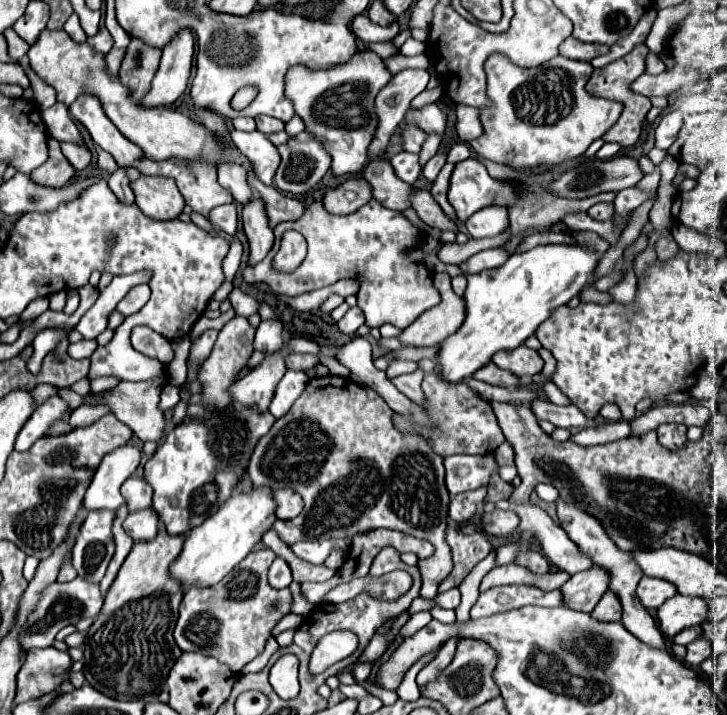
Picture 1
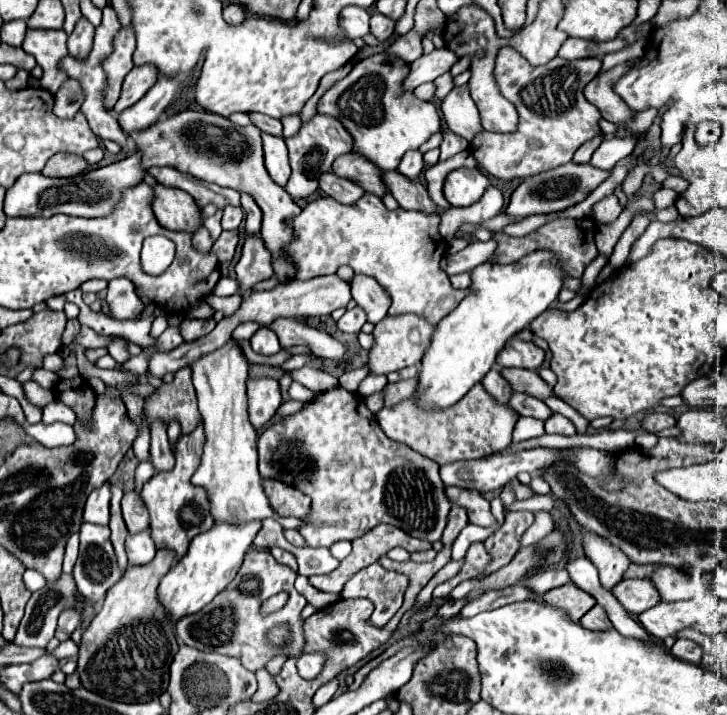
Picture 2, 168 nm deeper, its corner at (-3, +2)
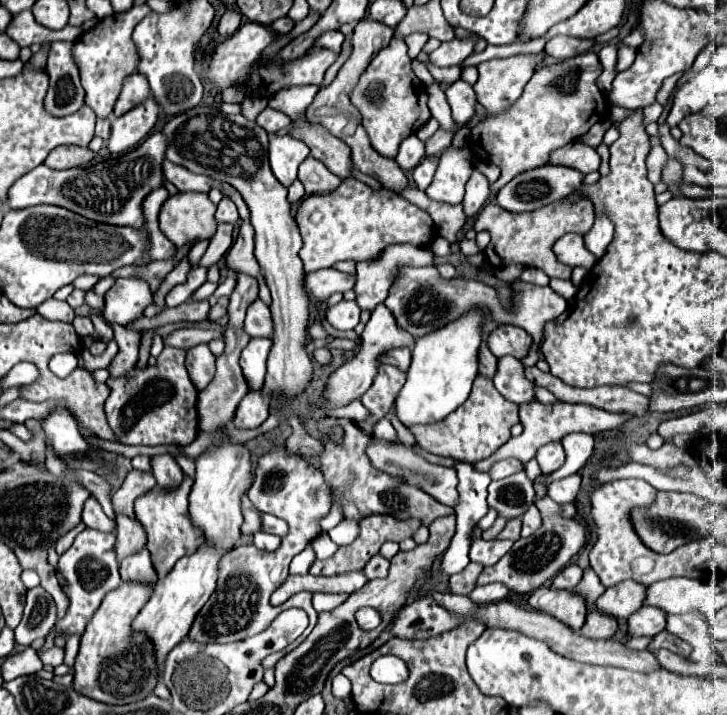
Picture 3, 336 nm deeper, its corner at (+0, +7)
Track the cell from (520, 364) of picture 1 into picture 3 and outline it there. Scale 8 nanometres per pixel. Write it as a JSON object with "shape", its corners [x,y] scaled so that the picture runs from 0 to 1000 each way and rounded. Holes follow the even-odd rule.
{"shape":[[[703,453],[686,456],[670,473],[670,484],[684,501],[703,495],[711,503],[717,503],[717,501],[725,498],[730,481],[733,481],[733,473],[719,459],[711,459],[711,456],[703,456]]]}

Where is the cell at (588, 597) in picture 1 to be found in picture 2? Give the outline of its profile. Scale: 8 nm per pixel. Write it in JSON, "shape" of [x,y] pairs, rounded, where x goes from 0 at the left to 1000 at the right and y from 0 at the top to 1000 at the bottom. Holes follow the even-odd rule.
{"shape":[[[787,813],[768,821],[768,824],[759,824],[759,827],[748,829],[746,841],[759,846],[759,849],[770,849],[770,852],[781,855],[781,863],[792,866],[792,869],[798,869],[798,863],[806,855],[812,855],[814,846],[820,846],[817,835],[809,832],[806,827],[798,827]]]}

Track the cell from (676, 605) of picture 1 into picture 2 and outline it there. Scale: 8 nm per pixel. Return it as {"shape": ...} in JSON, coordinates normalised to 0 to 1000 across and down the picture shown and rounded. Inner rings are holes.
{"shape":[[[930,841],[930,843],[905,843],[875,863],[875,869],[905,894],[927,891],[933,883],[955,871],[955,843]]]}

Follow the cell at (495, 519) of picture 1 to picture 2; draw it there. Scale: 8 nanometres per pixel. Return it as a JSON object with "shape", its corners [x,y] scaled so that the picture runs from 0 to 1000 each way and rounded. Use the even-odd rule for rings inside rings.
{"shape":[[[611,681],[611,690],[616,690],[619,703],[627,703],[641,712],[646,731],[660,737],[677,737],[682,731],[680,720],[674,717],[674,703],[657,687],[635,681]]]}

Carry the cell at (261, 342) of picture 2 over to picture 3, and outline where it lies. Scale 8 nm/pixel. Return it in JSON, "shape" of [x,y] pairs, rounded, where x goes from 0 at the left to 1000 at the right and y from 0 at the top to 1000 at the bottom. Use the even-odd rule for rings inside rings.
{"shape":[[[345,473],[337,490],[331,492],[331,515],[337,529],[343,529],[343,543],[356,545],[362,540],[365,506],[376,478],[373,473]]]}

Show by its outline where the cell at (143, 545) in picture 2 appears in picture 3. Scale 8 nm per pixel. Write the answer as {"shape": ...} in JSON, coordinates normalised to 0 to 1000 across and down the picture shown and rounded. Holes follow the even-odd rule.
{"shape":[[[202,766],[169,780],[164,800],[166,800],[169,811],[191,811],[191,814],[205,814],[205,817],[210,817],[216,811],[216,803],[208,789],[208,778],[205,778]]]}

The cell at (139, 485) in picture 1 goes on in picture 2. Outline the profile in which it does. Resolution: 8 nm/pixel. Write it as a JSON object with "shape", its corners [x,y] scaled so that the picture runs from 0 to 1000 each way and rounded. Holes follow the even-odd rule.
{"shape":[[[179,687],[168,695],[168,723],[176,737],[176,745],[195,745],[204,740],[204,715],[190,690]]]}

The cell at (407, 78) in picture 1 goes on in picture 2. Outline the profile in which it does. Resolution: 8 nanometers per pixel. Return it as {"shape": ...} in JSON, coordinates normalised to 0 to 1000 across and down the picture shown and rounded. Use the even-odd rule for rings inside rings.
{"shape":[[[597,69],[591,77],[580,77],[578,83],[572,83],[564,91],[564,105],[556,113],[558,124],[572,124],[580,116],[597,113],[600,108],[605,108],[608,102],[619,99],[619,94],[630,85],[633,80],[624,77],[624,71],[619,69]]]}

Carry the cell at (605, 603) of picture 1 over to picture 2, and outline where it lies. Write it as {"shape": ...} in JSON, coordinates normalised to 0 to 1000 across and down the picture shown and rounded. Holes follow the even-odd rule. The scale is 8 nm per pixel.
{"shape":[[[817,846],[801,866],[798,866],[801,877],[809,877],[812,883],[836,883],[842,880],[842,871],[834,860],[834,855],[825,846]]]}

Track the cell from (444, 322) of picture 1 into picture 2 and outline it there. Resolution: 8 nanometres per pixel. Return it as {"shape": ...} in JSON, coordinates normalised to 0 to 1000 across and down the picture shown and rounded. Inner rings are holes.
{"shape":[[[531,441],[523,452],[517,452],[517,457],[512,463],[514,483],[509,485],[506,505],[503,505],[509,524],[534,524],[534,522],[556,516],[561,510],[575,510],[583,497],[583,488],[591,480],[594,463],[597,463],[597,455],[583,449],[580,443],[572,443],[572,441],[536,443],[536,441]]]}

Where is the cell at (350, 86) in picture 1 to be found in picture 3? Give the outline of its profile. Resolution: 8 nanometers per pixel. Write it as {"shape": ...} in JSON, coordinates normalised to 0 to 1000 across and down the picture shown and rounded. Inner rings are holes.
{"shape":[[[546,50],[535,64],[513,78],[510,90],[480,131],[480,140],[497,157],[497,171],[508,187],[513,210],[530,221],[543,221],[549,201],[593,165],[587,151],[587,126],[565,98],[565,81],[560,78],[557,56]]]}

